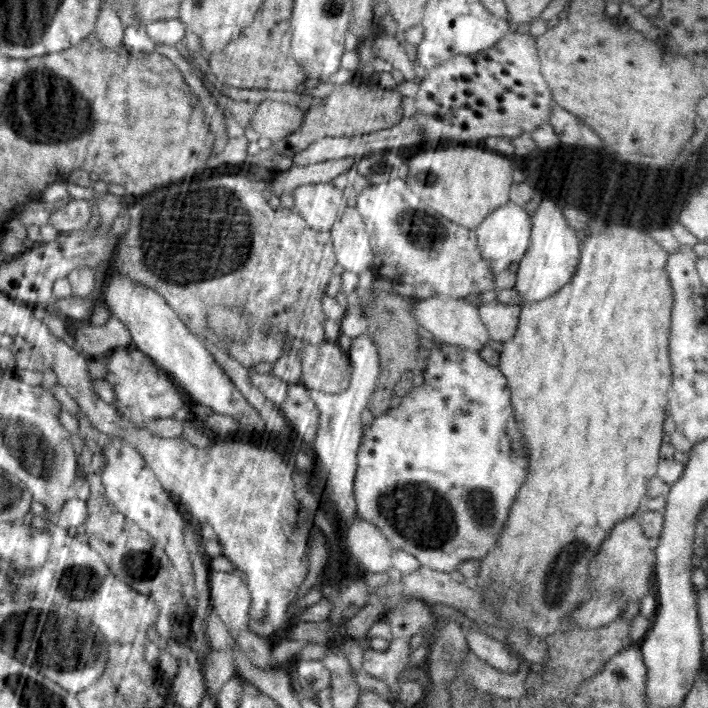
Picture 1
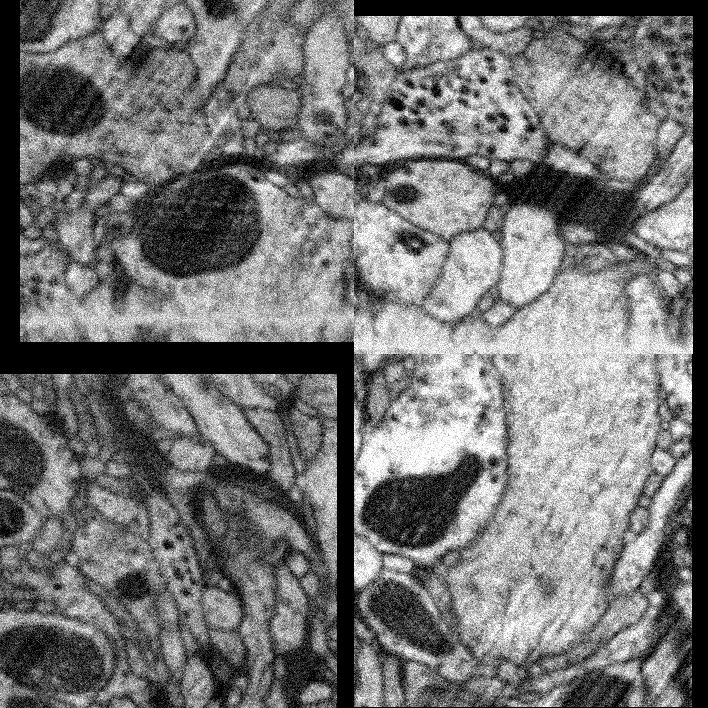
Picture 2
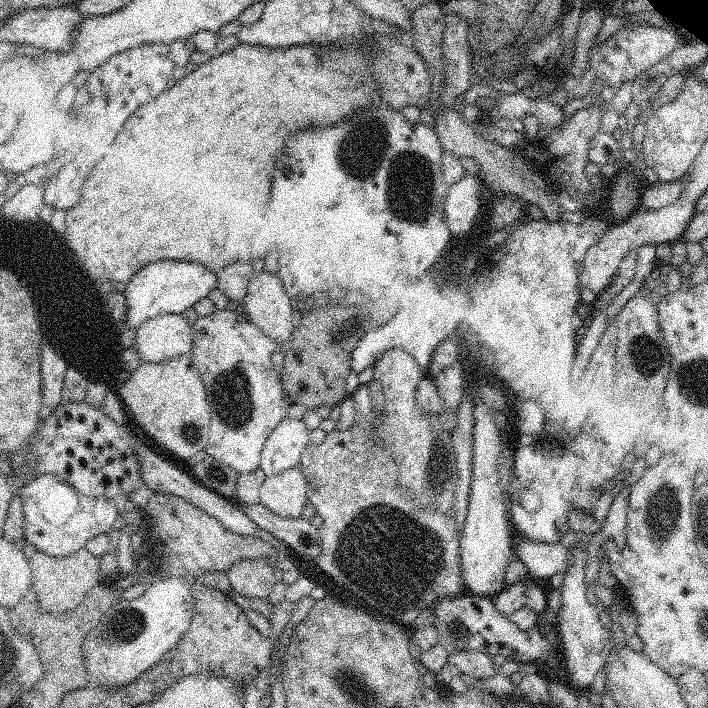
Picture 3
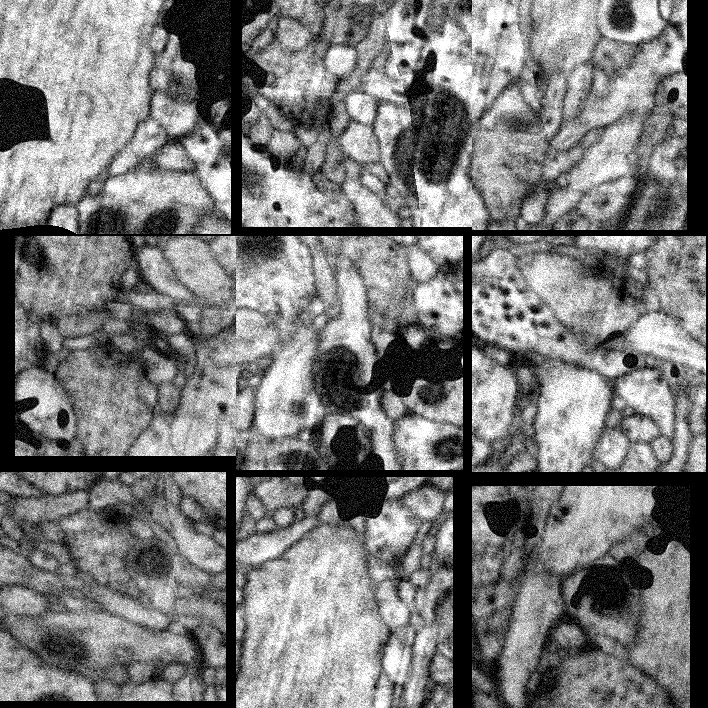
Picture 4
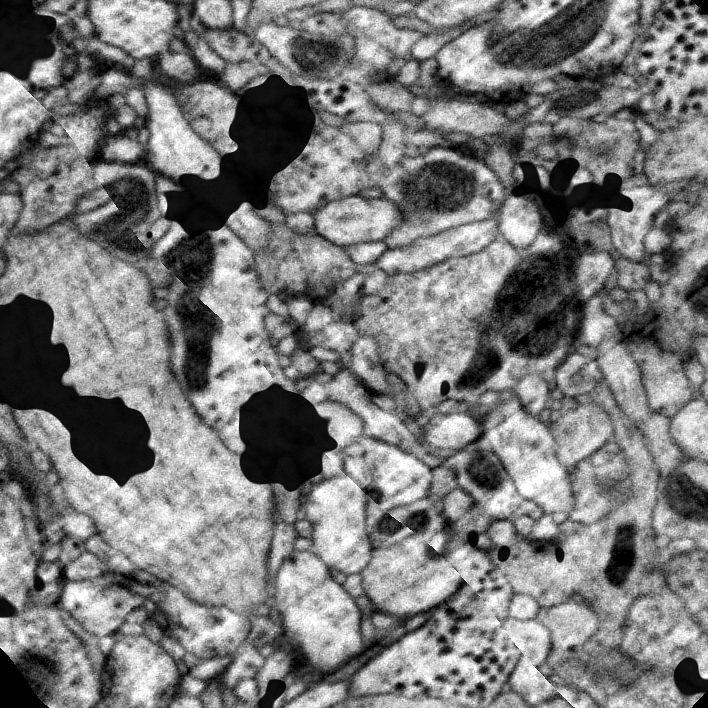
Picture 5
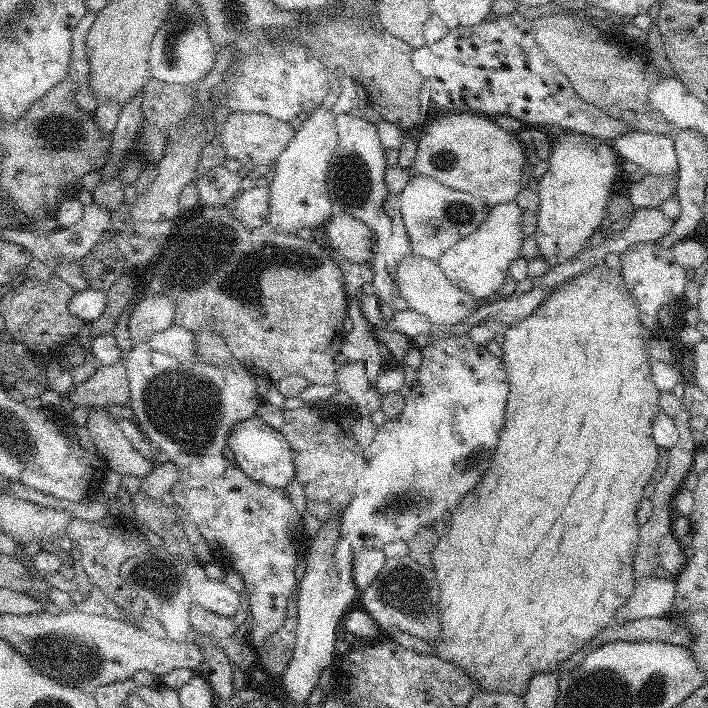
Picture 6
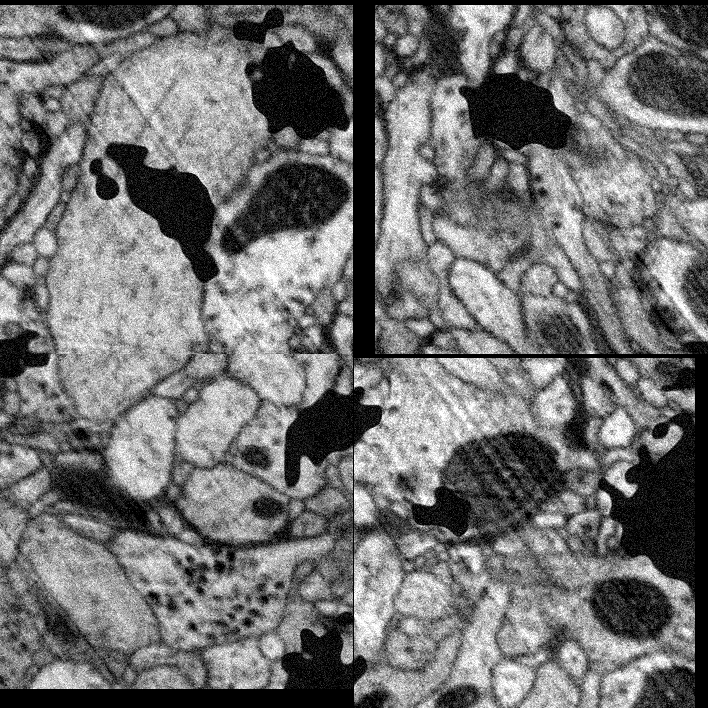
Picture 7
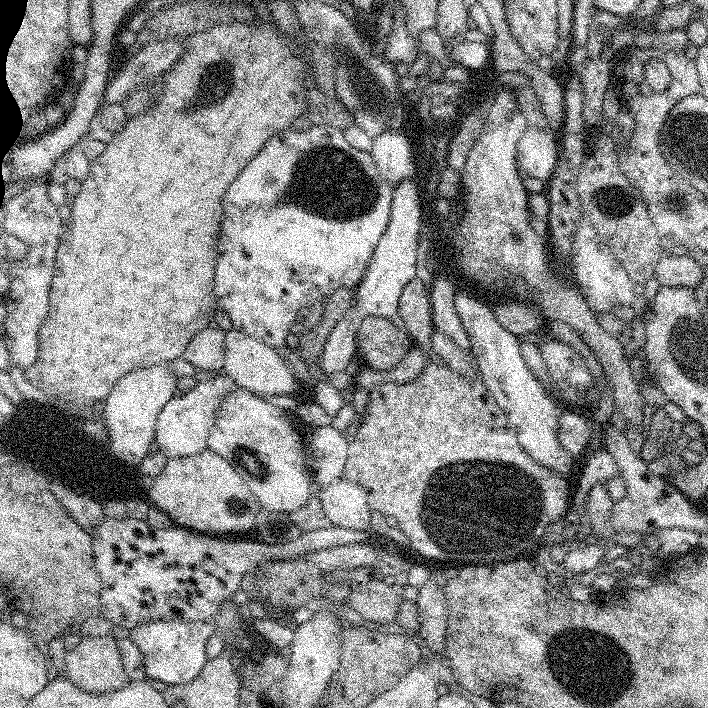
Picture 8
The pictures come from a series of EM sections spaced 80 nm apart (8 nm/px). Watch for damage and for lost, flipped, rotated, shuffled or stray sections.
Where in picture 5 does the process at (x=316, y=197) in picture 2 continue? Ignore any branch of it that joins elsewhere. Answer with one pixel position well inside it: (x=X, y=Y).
(x=451, y=430)

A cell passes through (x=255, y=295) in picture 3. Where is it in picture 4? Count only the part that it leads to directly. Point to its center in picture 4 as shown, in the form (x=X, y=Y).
(x=191, y=260)

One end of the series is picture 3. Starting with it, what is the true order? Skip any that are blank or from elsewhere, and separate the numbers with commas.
3, 1, 8, 2, 7, 5, 6, 4

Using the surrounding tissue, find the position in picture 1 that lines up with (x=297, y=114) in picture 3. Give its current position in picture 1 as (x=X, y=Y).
(x=553, y=487)

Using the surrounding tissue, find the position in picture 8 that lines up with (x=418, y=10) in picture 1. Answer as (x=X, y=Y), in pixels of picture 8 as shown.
(x=207, y=672)

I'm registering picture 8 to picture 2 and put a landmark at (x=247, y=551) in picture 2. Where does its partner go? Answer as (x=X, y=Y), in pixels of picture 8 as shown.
(x=496, y=207)

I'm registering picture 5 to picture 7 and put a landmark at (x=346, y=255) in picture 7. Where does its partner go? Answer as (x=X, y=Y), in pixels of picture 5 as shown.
(x=260, y=278)

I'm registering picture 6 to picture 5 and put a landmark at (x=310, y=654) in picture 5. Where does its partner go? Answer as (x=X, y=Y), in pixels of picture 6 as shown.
(x=604, y=181)

